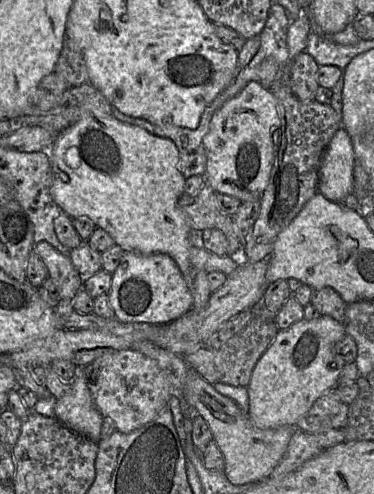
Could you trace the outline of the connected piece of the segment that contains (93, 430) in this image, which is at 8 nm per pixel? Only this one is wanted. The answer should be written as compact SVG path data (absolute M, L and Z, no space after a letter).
M77 366L70 385L69 392L56 400L54 417L74 432L98 443L103 416L93 402L84 367Z

